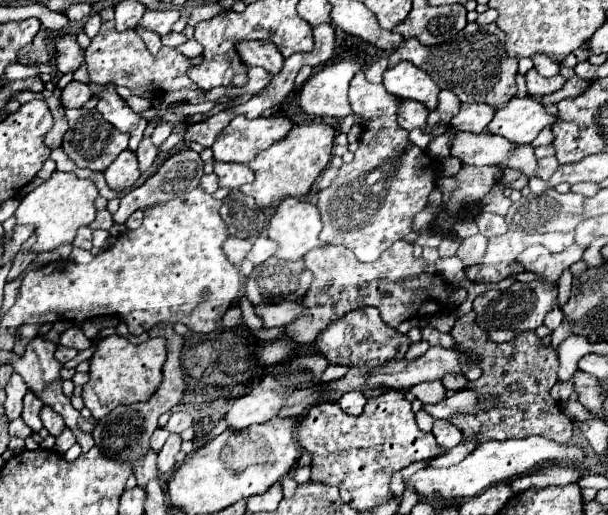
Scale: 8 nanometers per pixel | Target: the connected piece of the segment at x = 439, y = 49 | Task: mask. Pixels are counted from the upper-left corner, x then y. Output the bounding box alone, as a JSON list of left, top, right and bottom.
[390,23,518,107]

